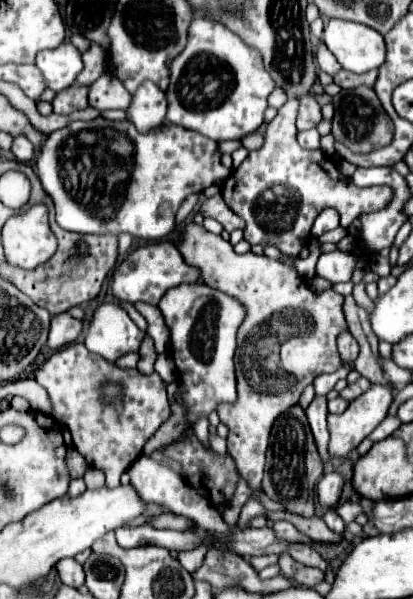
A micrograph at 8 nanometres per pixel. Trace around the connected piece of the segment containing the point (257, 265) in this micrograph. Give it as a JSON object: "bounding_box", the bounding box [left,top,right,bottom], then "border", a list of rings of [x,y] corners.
{"bounding_box":[178,222,348,490],"border":[[[194,222],[186,226],[184,242],[178,250],[182,252],[184,262],[202,270],[200,280],[206,286],[236,298],[246,310],[246,318],[238,328],[238,348],[234,356],[238,400],[234,402],[234,406],[220,406],[218,416],[220,416],[220,422],[228,426],[228,452],[234,458],[240,476],[252,488],[260,490],[264,464],[266,464],[266,448],[270,442],[270,430],[274,420],[286,410],[290,410],[294,404],[298,404],[300,394],[304,392],[306,386],[314,382],[316,376],[336,372],[342,364],[336,348],[336,336],[348,328],[342,312],[344,298],[336,294],[332,288],[320,294],[312,292],[308,284],[304,286],[304,280],[300,278],[300,274],[292,266],[282,264],[280,260],[272,260],[268,256],[258,256],[252,252],[236,254],[230,242],[226,242],[222,236],[216,236],[208,232],[204,226],[198,226]]]}

